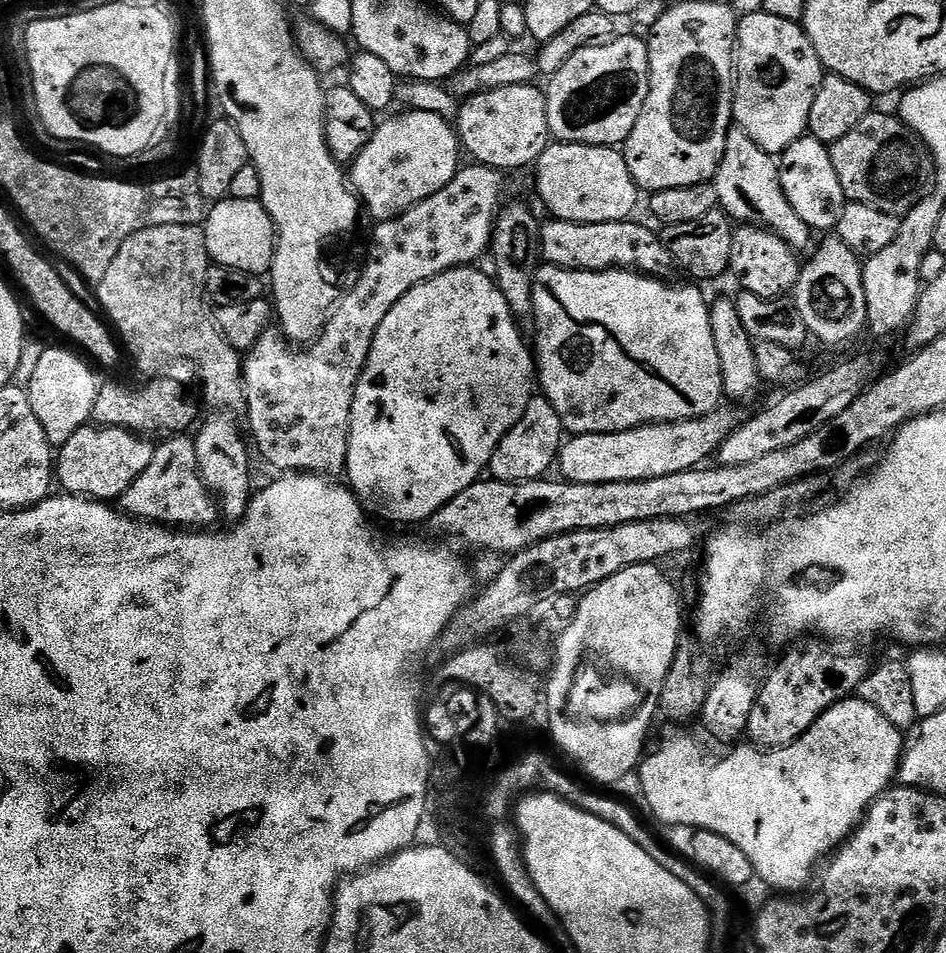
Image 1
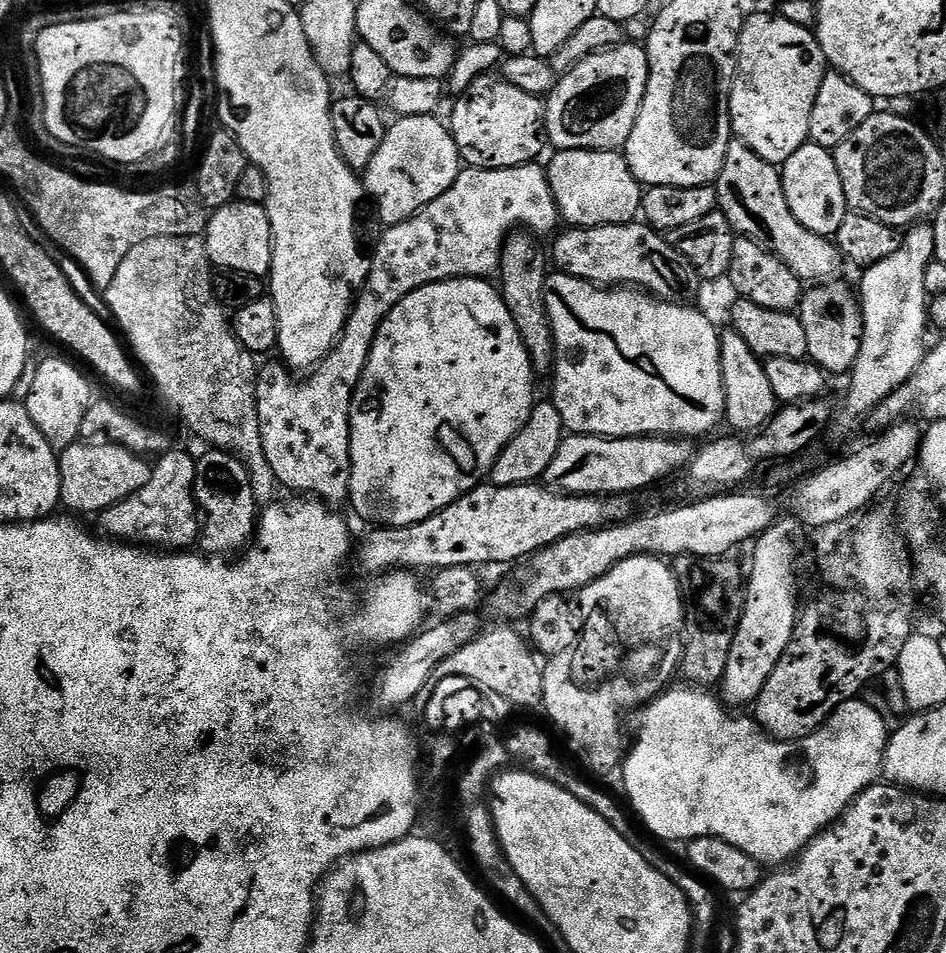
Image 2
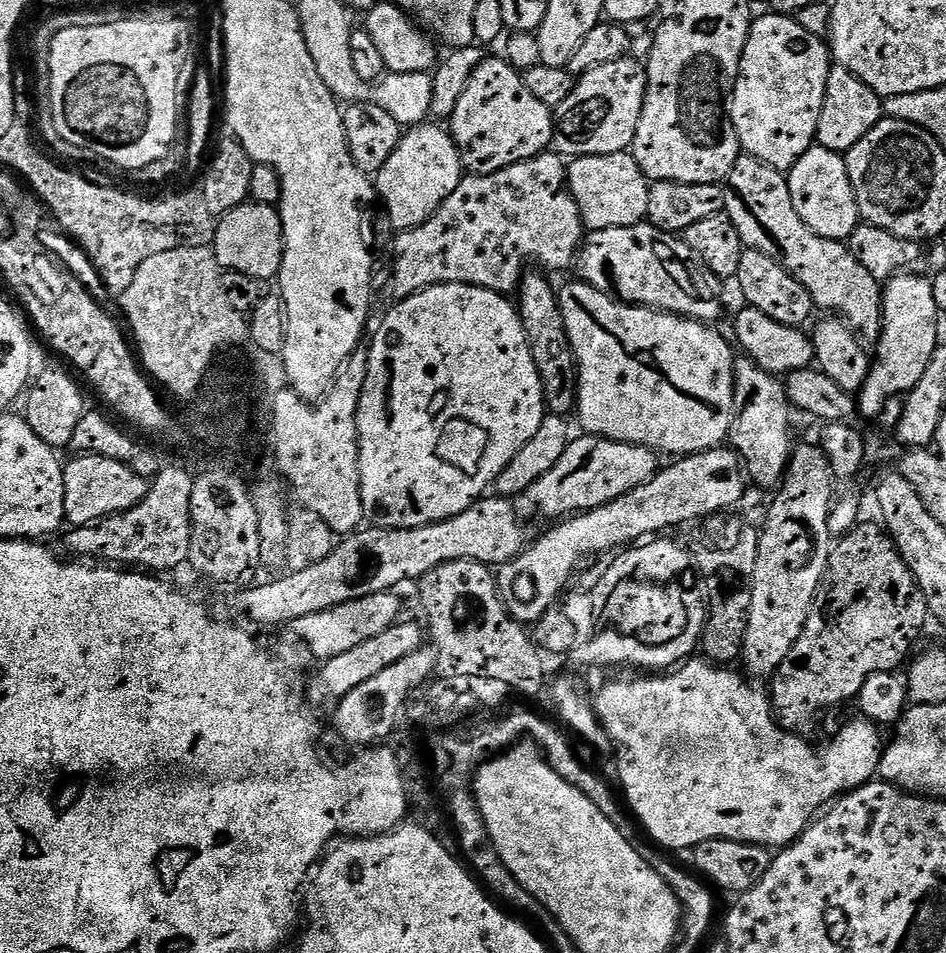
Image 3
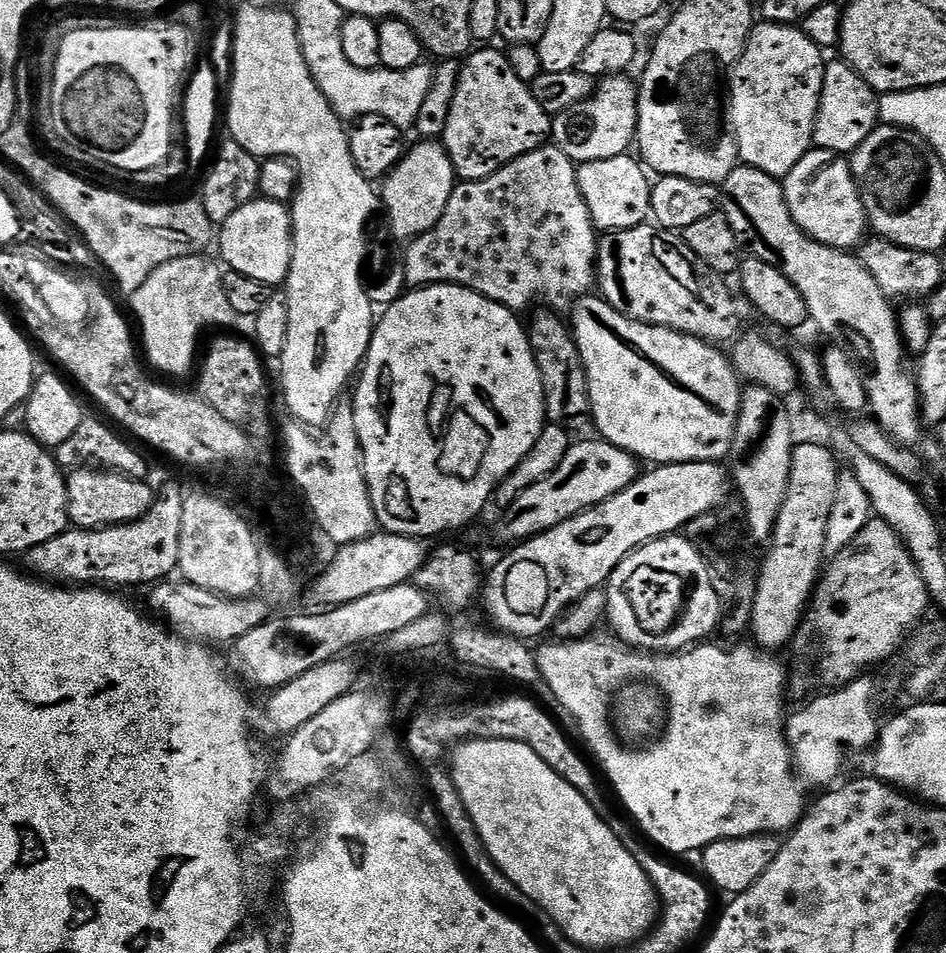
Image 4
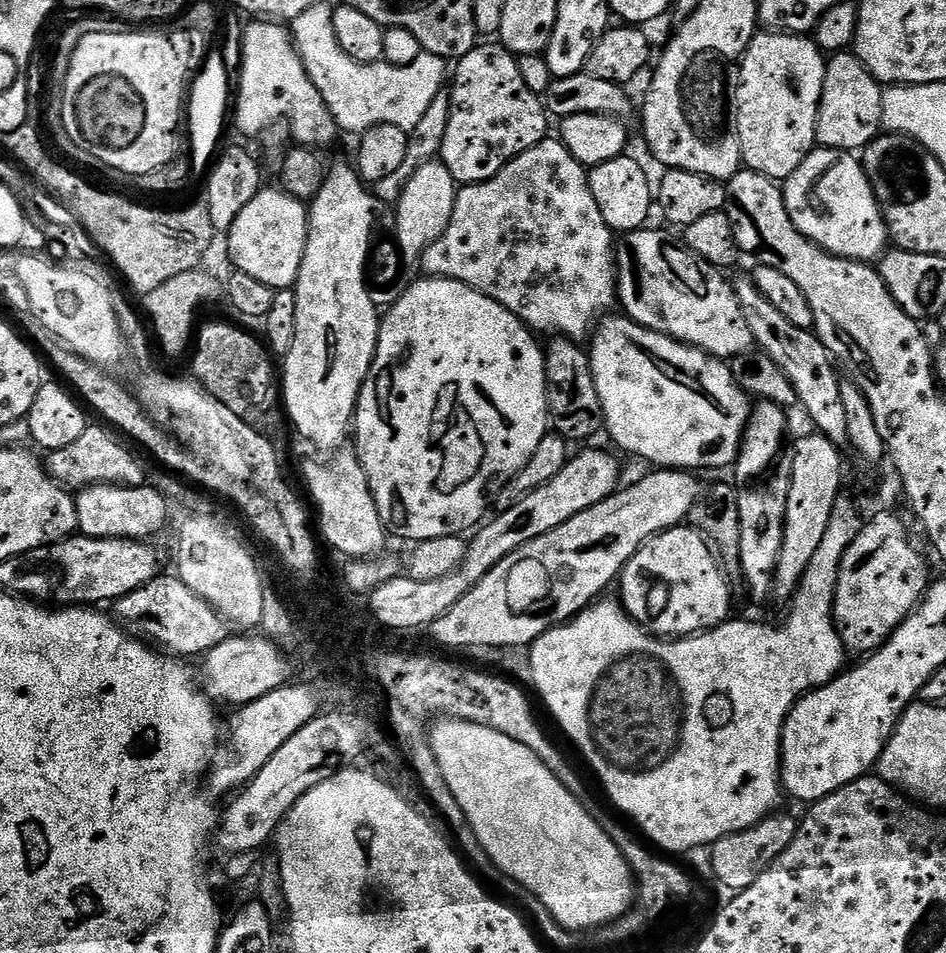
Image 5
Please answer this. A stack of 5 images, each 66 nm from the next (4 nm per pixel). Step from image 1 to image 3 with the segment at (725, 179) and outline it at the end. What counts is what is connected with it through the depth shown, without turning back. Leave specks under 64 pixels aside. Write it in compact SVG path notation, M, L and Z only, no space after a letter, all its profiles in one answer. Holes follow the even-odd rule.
M737 156L724 188L724 211L730 222L734 222L734 230L738 230L738 238L745 248L753 248L766 254L766 258L774 258L774 262L798 278L798 282L806 286L817 309L825 308L828 311L825 313L835 314L857 337L879 337L881 281L874 279L870 270L850 254L847 243L814 234L814 230L798 218L785 173L766 166L766 162L753 156Z

